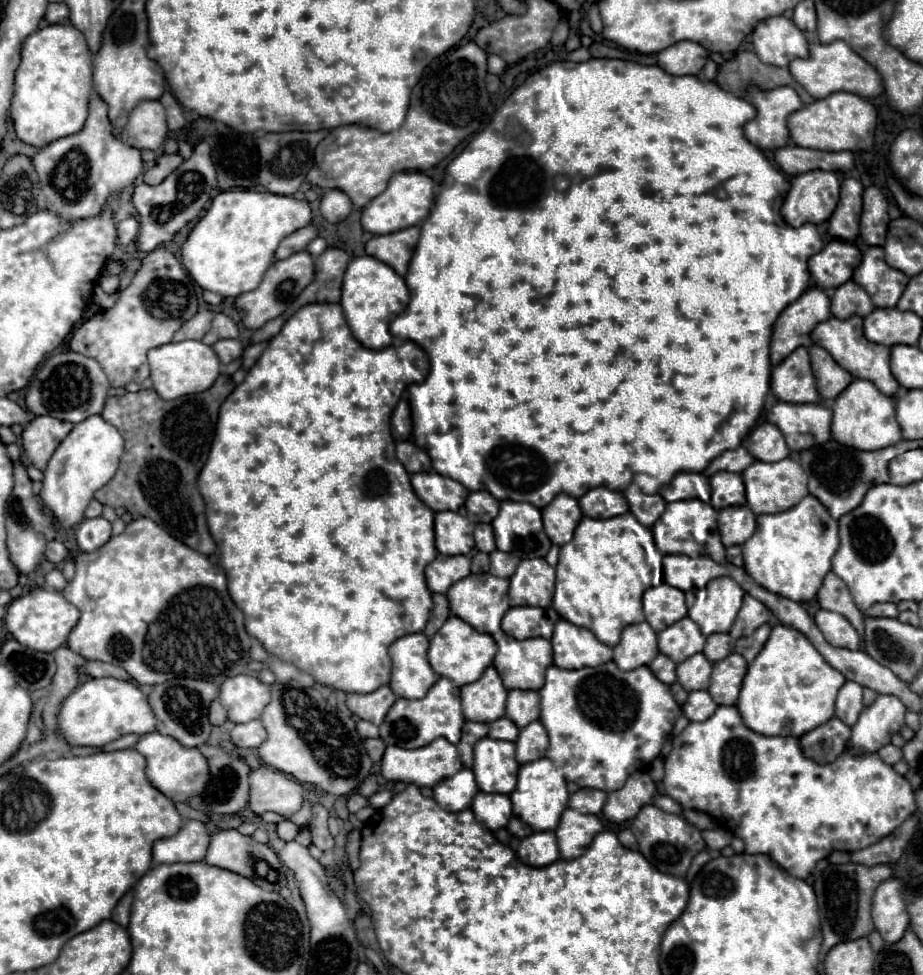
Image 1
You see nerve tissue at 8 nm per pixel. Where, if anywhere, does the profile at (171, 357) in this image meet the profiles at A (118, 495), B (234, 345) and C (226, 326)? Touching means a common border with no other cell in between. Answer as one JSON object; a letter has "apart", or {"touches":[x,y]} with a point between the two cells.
{"A":{"touches":[186,394]},"B":{"touches":[217,356]},"C":{"touches":[205,343]}}

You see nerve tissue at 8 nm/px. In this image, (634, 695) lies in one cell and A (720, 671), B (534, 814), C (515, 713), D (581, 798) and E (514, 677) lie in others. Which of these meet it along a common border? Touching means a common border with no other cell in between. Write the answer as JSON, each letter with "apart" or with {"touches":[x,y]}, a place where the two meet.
{"A":"apart","B":{"touches":[558,767]},"C":{"touches":[539,705]},"D":{"touches":[592,788]},"E":{"touches":[544,676]}}

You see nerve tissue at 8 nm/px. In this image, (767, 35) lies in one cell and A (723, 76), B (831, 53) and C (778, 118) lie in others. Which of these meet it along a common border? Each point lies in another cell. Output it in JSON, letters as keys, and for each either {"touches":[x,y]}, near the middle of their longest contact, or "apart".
{"A":{"touches":[766,62]},"B":{"touches":[801,57]},"C":"apart"}

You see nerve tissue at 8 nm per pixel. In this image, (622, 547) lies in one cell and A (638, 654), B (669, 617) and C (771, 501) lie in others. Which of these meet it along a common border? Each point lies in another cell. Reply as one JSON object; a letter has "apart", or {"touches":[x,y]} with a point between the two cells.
{"A":{"touches":[624,628]},"B":{"touches":[643,595]},"C":"apart"}

